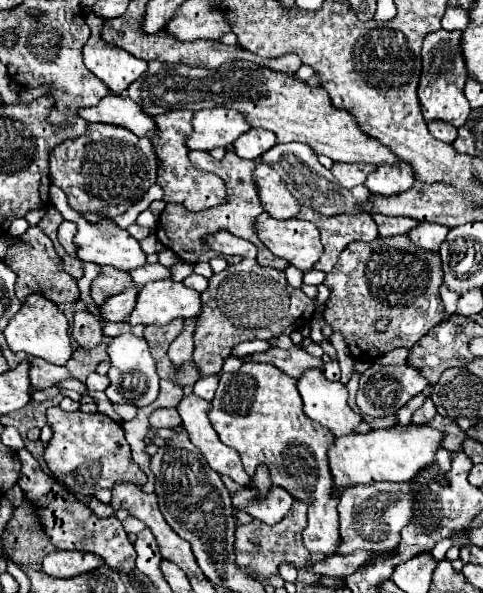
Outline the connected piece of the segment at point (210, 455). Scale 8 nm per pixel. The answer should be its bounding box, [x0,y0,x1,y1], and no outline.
[177,394,251,486]

